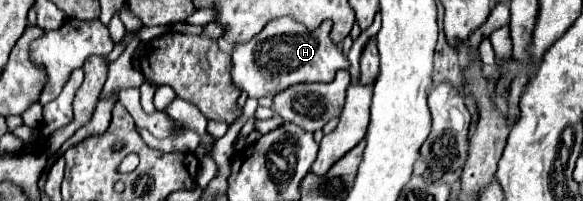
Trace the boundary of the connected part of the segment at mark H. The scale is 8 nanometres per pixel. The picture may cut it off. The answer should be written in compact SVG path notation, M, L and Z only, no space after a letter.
M278 18L268 22L260 34L250 42L234 46L232 54L232 82L236 88L246 90L250 98L276 96L294 84L306 82L332 82L336 70L348 68L348 58L330 40L330 20L324 20L314 32L308 32L292 18Z

